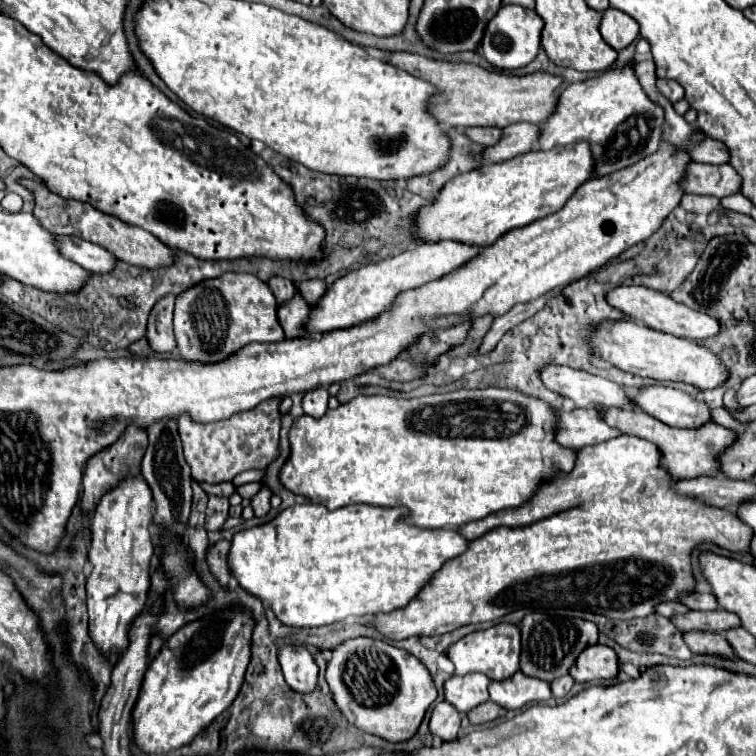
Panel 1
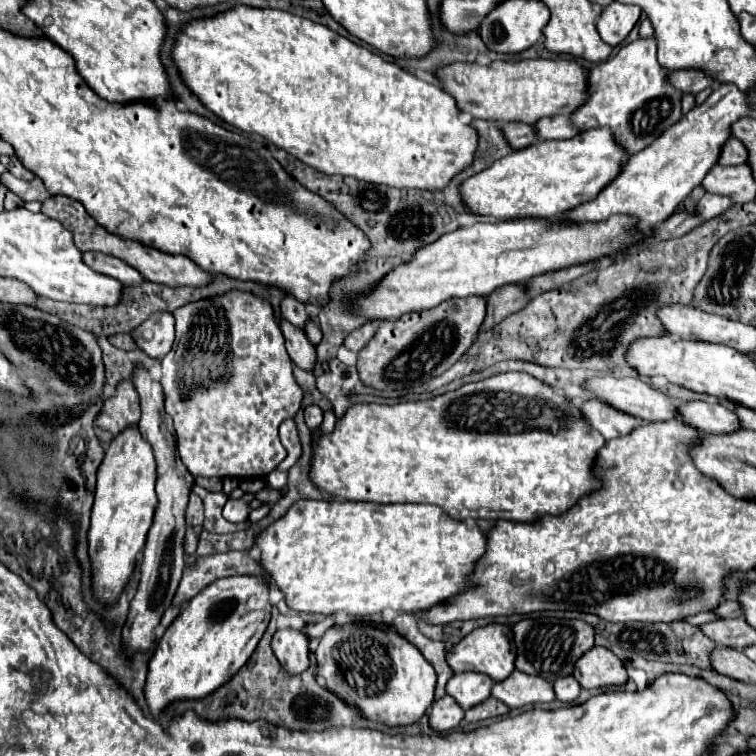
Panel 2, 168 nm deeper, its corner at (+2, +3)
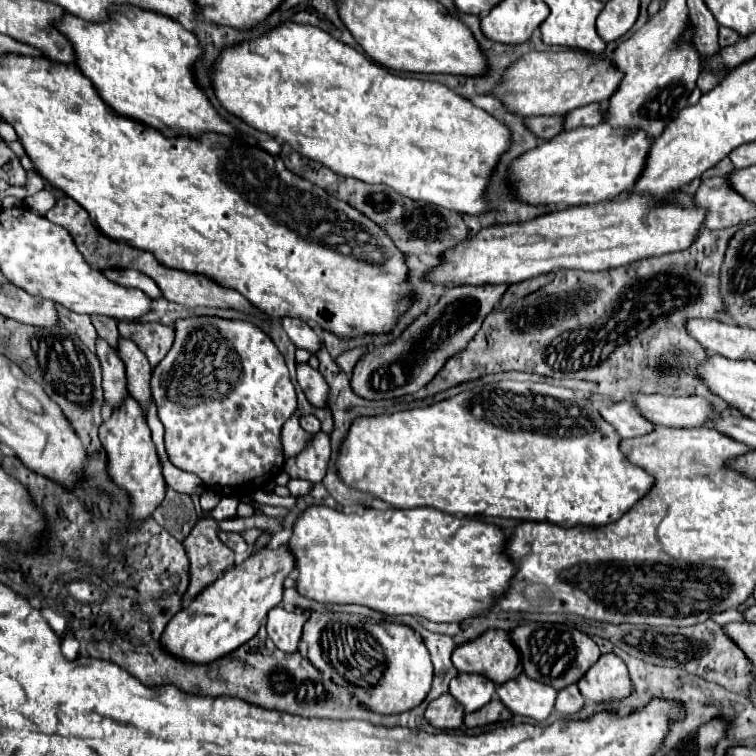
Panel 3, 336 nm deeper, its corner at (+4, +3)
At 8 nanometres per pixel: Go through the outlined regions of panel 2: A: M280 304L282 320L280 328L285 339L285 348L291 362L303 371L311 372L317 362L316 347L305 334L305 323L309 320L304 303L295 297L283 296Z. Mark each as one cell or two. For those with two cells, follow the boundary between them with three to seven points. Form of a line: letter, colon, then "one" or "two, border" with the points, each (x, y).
A: two, border (282, 319), (285, 318), (294, 326), (304, 330)

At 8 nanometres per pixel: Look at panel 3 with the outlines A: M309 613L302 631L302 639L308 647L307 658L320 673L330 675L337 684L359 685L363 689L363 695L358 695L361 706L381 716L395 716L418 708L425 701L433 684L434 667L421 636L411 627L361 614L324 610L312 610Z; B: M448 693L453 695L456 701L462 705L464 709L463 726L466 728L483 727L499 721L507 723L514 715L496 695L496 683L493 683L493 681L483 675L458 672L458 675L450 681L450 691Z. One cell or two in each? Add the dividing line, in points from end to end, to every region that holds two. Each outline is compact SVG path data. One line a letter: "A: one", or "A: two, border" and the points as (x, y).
A: one
B: two, border (495, 693), (487, 703), (464, 714)

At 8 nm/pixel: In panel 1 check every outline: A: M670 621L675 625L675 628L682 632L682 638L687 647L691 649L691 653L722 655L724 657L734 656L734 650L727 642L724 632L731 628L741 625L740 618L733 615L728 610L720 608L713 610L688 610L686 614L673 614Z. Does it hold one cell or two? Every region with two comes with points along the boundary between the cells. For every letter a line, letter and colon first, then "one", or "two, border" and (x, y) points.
A: two, border (682, 633), (690, 630), (709, 630), (723, 633)

